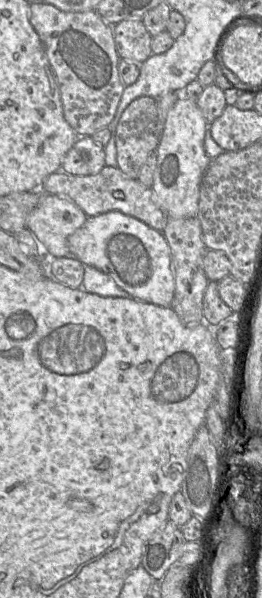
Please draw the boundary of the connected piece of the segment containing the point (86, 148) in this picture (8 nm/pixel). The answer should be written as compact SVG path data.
M79 136L62 160L61 171L72 175L95 175L105 166L104 146L96 143L92 136Z

